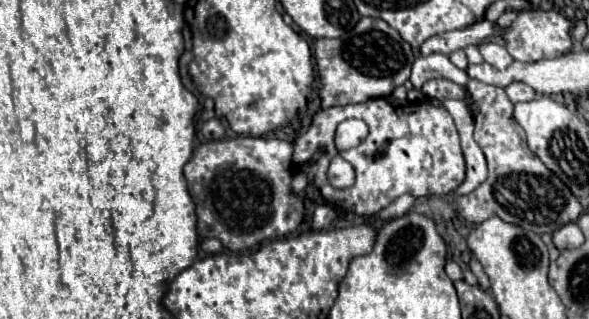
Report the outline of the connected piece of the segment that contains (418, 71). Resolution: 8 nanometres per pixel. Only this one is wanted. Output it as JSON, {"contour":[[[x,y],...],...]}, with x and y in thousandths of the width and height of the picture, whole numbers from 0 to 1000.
{"contour":[[[733,166],[733,172],[723,172],[723,179],[716,172],[703,191],[696,254],[706,279],[713,279],[730,248],[764,248],[778,266],[791,266],[798,241],[784,216],[767,204],[767,191],[757,172]]]}

